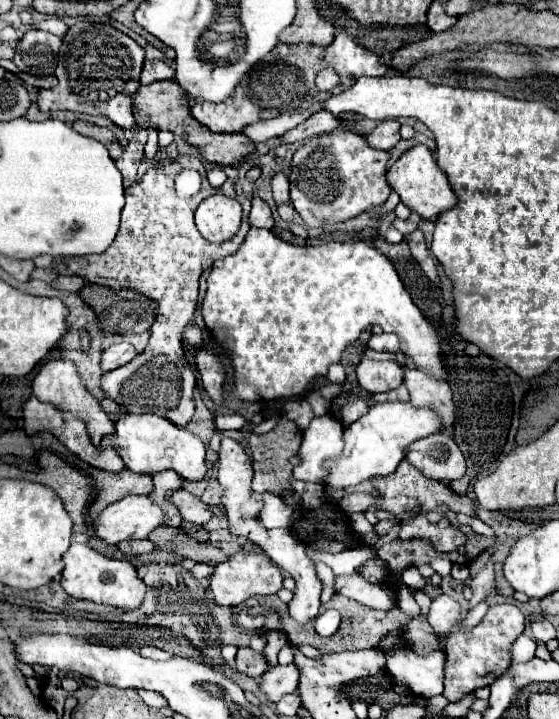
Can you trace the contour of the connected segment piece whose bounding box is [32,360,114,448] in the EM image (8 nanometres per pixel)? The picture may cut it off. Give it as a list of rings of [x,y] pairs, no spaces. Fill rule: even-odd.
[[[50,360],[50,362],[46,362],[32,382],[32,392],[40,402],[48,402],[54,408],[60,408],[62,412],[70,412],[78,420],[84,420],[84,424],[88,428],[88,434],[90,434],[90,440],[96,444],[96,448],[100,448],[100,440],[104,436],[114,434],[114,422],[110,422],[108,416],[102,412],[100,402],[88,394],[88,390],[84,388],[84,382],[80,380],[80,376],[76,372],[76,366],[70,360]]]

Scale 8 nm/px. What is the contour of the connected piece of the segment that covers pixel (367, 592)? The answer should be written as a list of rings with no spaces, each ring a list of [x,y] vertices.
[[[358,572],[350,574],[350,576],[336,576],[334,578],[334,590],[338,594],[344,594],[360,604],[378,608],[378,610],[388,610],[394,606],[396,602],[396,594],[386,588],[386,586],[378,586],[378,584],[370,584],[368,580],[364,580]]]

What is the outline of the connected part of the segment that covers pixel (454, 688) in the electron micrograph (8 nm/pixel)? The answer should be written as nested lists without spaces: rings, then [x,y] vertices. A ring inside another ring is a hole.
[[[514,604],[490,606],[486,616],[472,630],[454,630],[446,642],[446,682],[444,698],[458,702],[476,688],[490,686],[510,666],[512,642],[524,632],[524,614]]]

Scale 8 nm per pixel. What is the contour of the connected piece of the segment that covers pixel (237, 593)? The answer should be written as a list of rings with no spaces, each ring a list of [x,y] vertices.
[[[236,552],[226,562],[220,562],[214,566],[214,572],[210,576],[210,600],[214,600],[220,606],[236,608],[250,596],[268,596],[276,594],[283,588],[283,576],[279,573],[279,567],[271,562],[265,554],[258,552]]]

